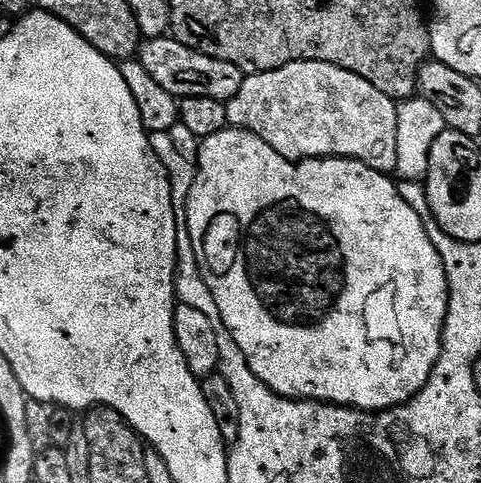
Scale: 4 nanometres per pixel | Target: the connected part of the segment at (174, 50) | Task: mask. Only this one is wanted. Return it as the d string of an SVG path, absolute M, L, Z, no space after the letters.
M161 36L158 40L145 40L140 45L139 61L151 78L176 98L190 96L228 102L235 98L235 94L239 94L239 86L243 86L246 78L246 73L241 72L239 66L231 66L231 62L199 54L169 36Z

